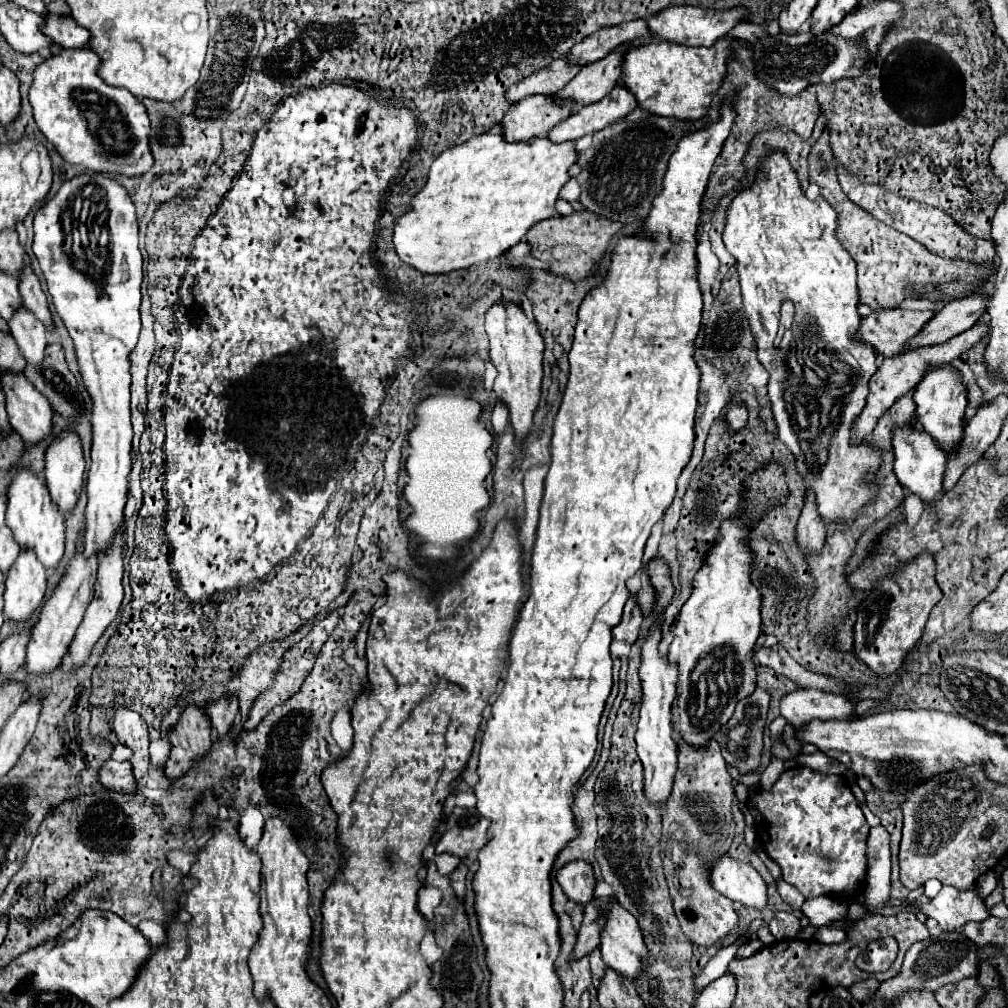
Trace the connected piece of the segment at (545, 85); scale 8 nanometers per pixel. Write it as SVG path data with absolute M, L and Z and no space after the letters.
M560 58L556 62L550 62L546 68L530 74L528 78L520 80L518 84L512 84L506 90L506 98L510 102L516 102L534 94L552 96L558 90L562 90L578 74L578 70L580 66L568 66L566 58Z

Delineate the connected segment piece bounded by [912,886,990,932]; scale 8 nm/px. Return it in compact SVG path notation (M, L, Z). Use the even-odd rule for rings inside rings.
M942 886L938 896L928 900L926 904L914 902L912 906L916 906L928 918L934 918L946 932L960 930L966 922L982 922L990 916L976 888L960 894L960 890L952 886Z

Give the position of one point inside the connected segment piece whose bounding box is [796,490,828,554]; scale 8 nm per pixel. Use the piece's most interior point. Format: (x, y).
(812, 530)

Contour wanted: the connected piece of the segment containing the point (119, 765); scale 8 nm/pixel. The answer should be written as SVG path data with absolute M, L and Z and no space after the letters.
M106 760L98 772L98 780L108 790L116 790L116 792L134 792L136 790L136 780L134 780L130 762Z

